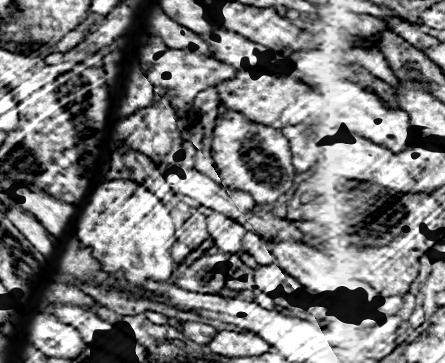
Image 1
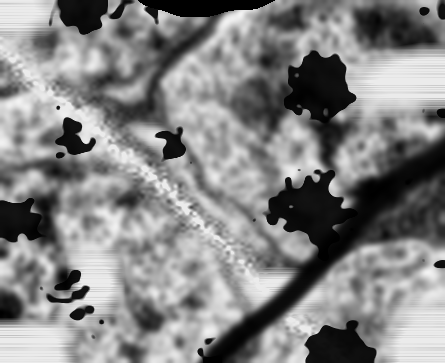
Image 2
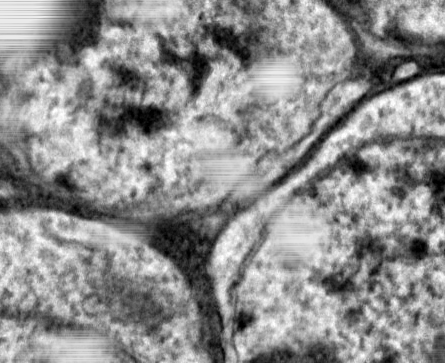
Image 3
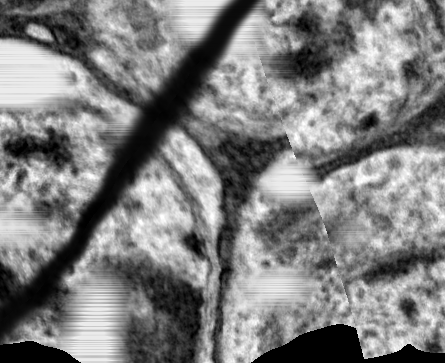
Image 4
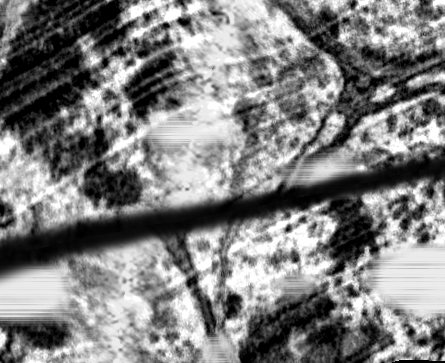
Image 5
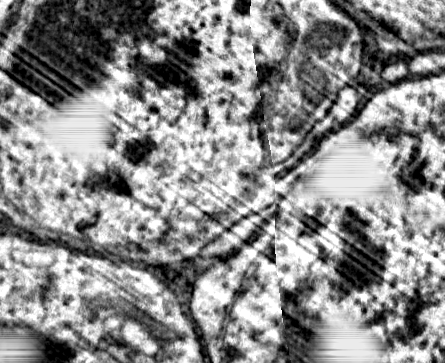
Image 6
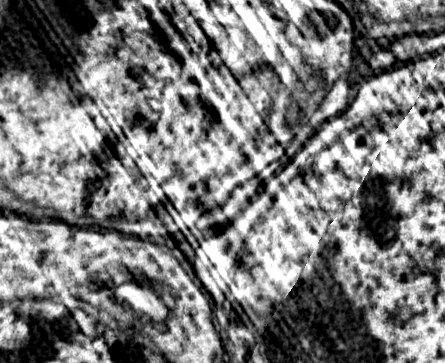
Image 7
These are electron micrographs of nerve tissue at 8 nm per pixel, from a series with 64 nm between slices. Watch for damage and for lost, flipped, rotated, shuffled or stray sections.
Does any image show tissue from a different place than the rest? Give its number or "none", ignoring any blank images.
1

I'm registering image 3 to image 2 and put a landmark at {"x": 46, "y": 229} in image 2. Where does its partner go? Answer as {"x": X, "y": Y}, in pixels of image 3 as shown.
{"x": 438, "y": 202}

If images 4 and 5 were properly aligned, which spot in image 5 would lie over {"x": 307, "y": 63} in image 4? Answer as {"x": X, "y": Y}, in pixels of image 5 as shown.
{"x": 104, "y": 190}

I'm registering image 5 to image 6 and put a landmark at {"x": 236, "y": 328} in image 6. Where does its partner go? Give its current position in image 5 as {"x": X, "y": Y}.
{"x": 234, "y": 273}

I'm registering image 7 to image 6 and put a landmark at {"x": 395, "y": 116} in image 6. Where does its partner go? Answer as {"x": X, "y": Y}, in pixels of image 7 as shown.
{"x": 386, "y": 102}

